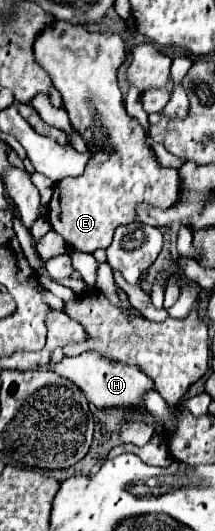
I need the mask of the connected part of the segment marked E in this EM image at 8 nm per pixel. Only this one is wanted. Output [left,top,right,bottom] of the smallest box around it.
[35,22,181,252]

